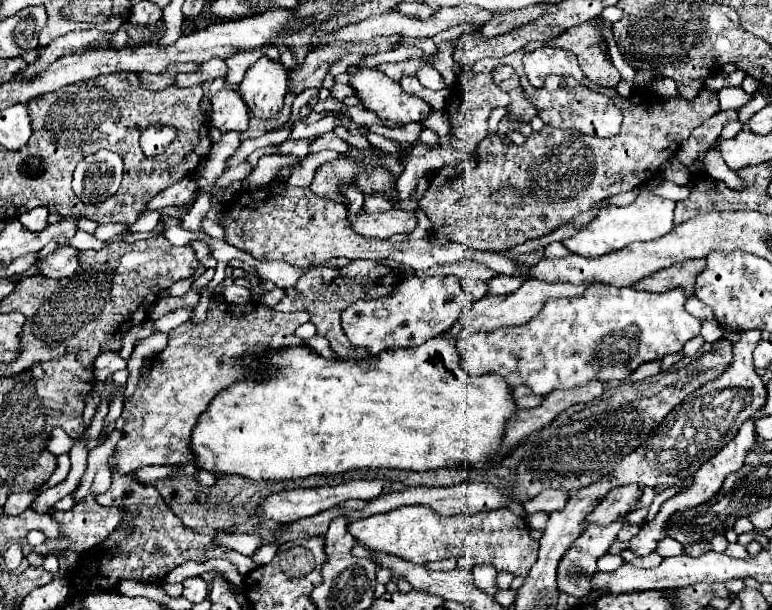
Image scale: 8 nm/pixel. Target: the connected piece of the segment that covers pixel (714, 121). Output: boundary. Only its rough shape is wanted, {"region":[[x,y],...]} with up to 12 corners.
{"region":[[720,111],[692,131],[678,159],[690,165],[720,137],[736,111]]}

